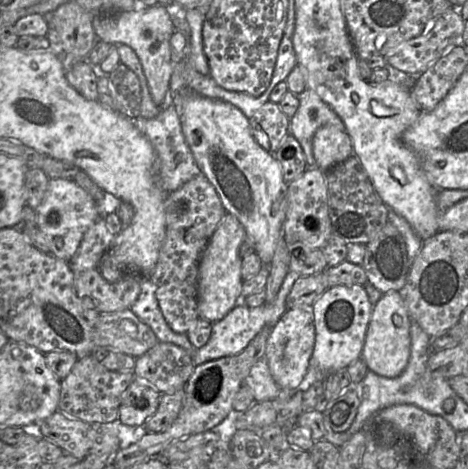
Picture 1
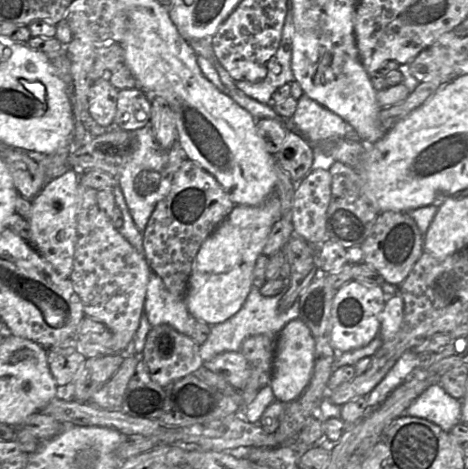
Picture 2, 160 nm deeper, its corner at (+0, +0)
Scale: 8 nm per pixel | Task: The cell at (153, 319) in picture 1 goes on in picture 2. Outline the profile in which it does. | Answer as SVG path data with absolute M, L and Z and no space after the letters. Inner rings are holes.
M152 271L147 284L143 312L152 327L167 324L182 334L192 335L196 319L189 313L184 298L170 293L163 280Z

